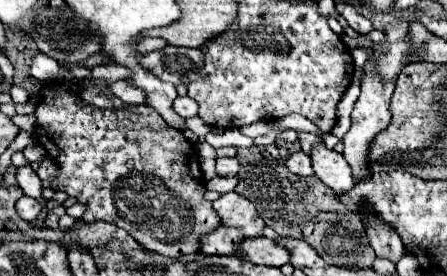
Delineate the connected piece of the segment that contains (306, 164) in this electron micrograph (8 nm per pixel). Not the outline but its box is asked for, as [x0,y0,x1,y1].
[285,151,313,177]

